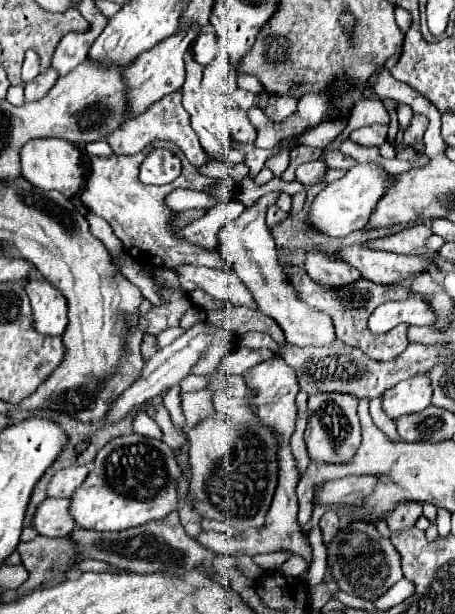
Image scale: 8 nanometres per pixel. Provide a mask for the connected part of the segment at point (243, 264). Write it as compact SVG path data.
M279 194L263 196L253 208L245 210L237 220L225 224L217 232L217 252L225 262L231 264L235 274L253 292L253 296L259 304L259 310L263 314L271 316L281 326L289 344L295 344L295 346L327 346L335 340L335 328L331 324L331 318L319 310L309 308L299 298L299 294L287 282L287 276L283 274L283 268L277 262L277 248L275 248L273 236L265 224L265 210L267 210L267 206L275 204L277 196Z

